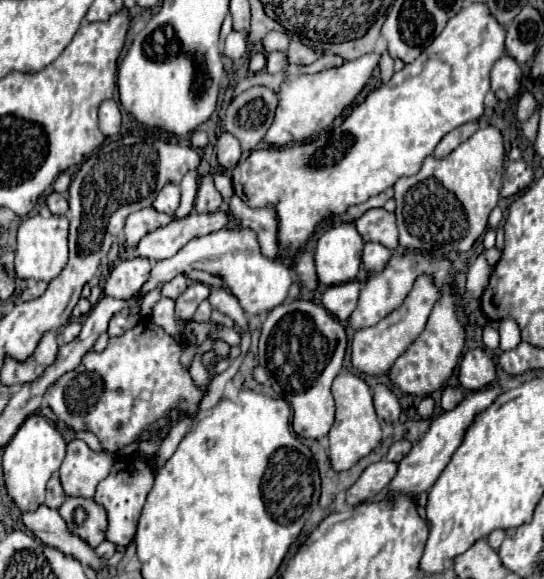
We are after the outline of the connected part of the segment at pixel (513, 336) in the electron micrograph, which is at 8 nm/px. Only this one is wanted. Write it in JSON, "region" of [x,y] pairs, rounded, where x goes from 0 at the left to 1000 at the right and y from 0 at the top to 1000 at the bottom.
{"region":[[[938,551],[919,554],[915,572],[919,572],[919,603],[923,606],[938,606],[956,592],[956,568],[945,554],[938,554]]]}

